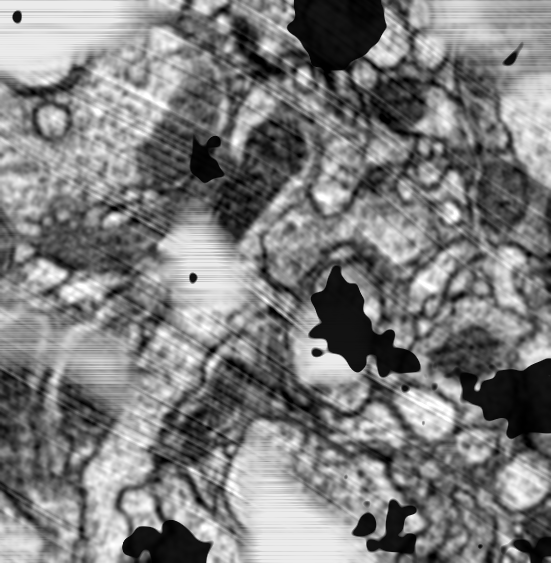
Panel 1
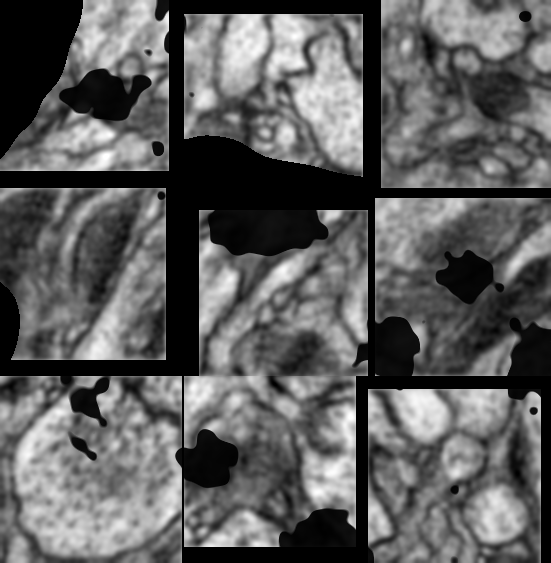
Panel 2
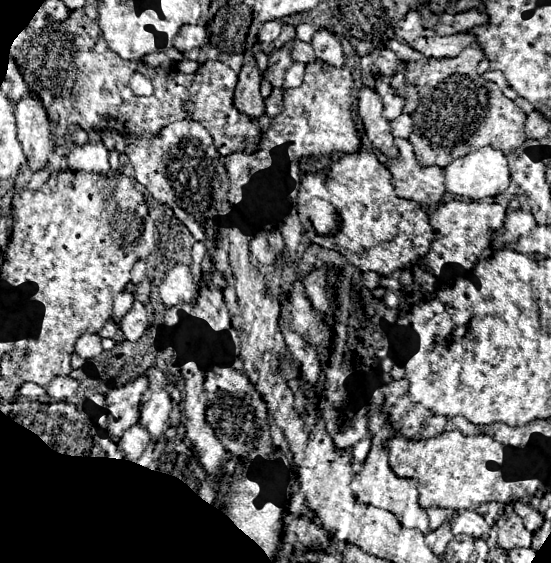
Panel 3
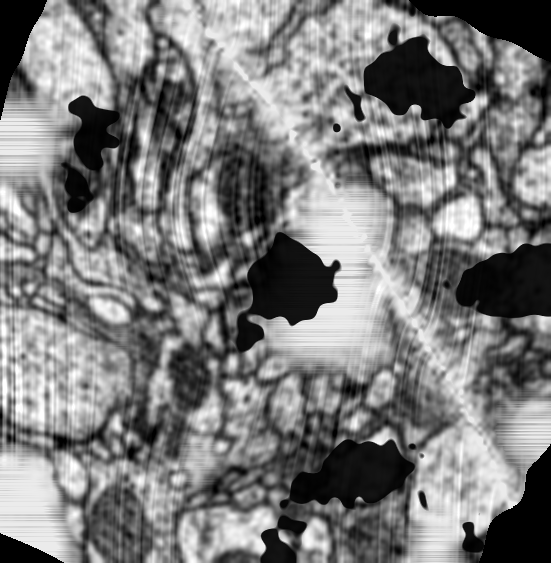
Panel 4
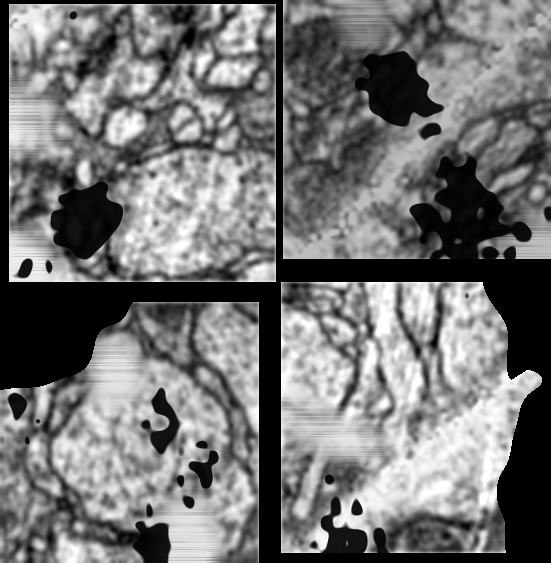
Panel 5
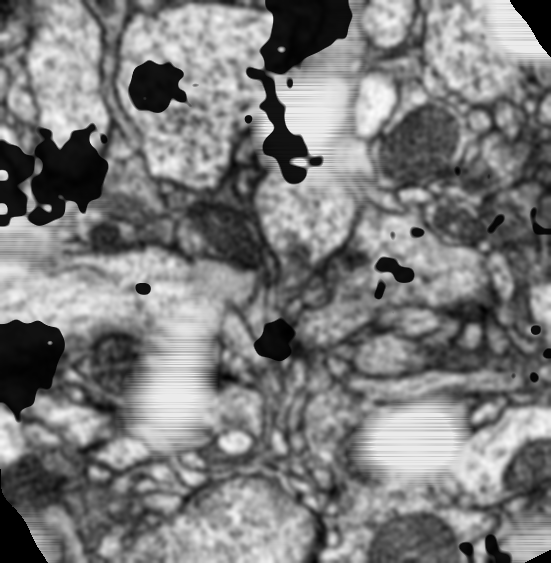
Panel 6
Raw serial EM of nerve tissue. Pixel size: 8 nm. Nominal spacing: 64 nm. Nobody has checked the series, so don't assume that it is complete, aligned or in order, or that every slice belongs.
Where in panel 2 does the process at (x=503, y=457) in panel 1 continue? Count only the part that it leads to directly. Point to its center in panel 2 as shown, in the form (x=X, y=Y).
(x=497, y=453)

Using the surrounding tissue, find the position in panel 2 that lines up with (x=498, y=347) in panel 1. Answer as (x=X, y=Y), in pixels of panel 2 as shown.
(x=329, y=370)

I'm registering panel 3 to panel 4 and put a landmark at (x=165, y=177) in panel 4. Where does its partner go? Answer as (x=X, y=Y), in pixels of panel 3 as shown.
(x=305, y=353)

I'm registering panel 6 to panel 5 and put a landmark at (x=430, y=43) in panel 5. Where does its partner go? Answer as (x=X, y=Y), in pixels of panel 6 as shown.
(x=372, y=207)

